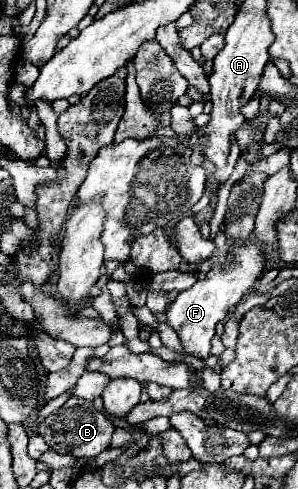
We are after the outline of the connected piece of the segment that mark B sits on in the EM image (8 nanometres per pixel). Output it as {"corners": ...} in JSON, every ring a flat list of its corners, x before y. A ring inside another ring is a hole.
{"corners":[[69,399,63,407,59,407,55,413,51,413,37,427,37,433,45,439,49,449,53,449,53,451,57,451,61,455,69,453,69,455,85,457,85,459,93,459,101,451,109,449,113,431,115,431,113,423,105,415,101,415,97,409,93,409,93,403,81,401,81,399]]}

